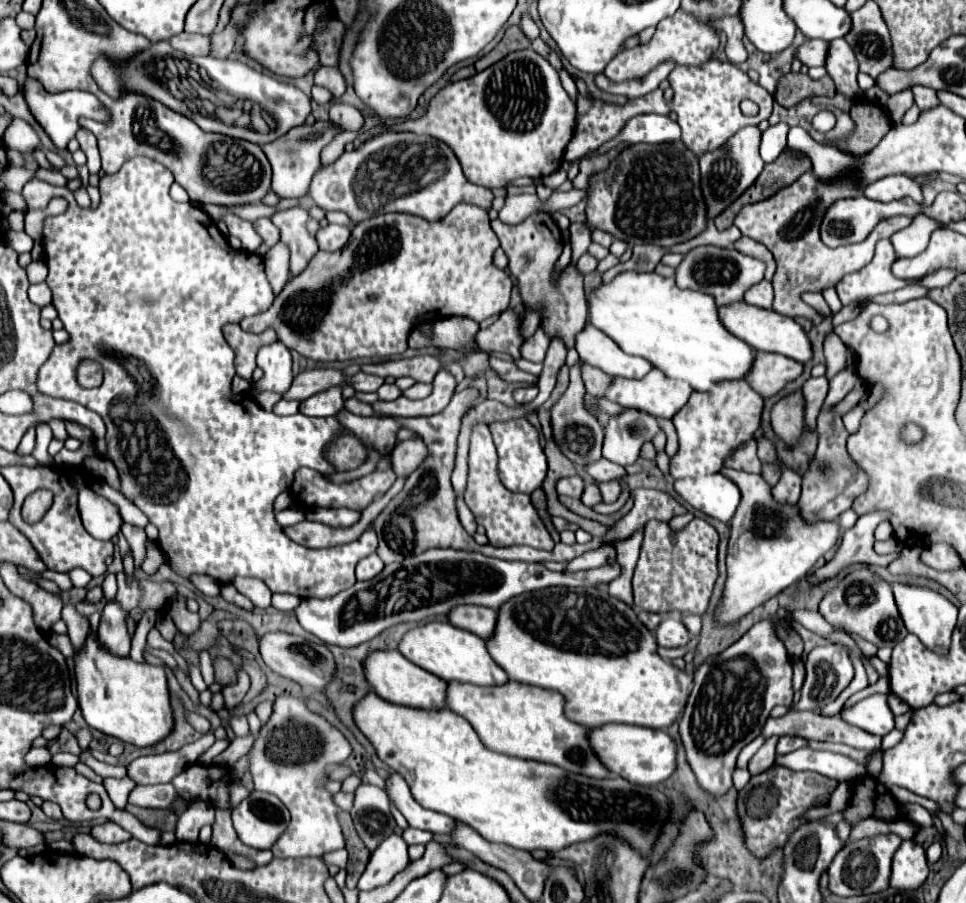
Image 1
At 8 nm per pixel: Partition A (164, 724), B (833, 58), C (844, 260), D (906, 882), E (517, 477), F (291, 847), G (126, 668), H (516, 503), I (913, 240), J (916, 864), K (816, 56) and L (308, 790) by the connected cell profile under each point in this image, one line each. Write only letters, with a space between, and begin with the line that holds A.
A G
B
C
D J
E
F L
H
I
K

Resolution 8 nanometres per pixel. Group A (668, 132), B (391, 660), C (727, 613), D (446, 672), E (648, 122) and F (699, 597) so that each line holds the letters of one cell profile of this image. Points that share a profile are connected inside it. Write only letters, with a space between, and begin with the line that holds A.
A E
B
C
D
F

